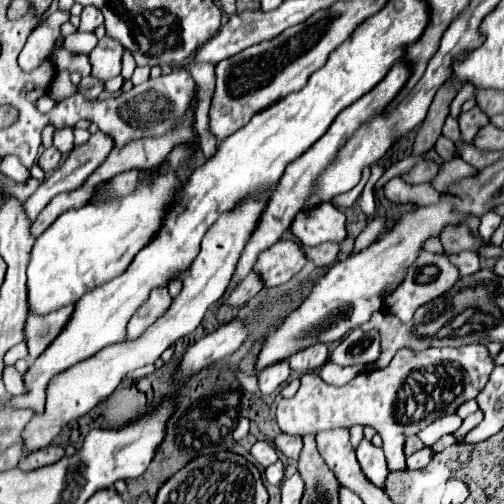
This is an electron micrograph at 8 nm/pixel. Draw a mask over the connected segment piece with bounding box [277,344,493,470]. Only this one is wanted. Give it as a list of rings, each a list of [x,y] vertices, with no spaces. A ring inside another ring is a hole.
[[[483,344],[477,346],[459,346],[459,348],[427,348],[421,352],[413,352],[411,348],[401,348],[391,364],[383,370],[365,370],[357,374],[349,384],[337,388],[321,380],[317,372],[307,372],[301,378],[301,388],[293,398],[281,398],[277,404],[277,424],[285,434],[317,434],[321,430],[331,428],[351,428],[355,424],[373,426],[383,436],[383,450],[387,458],[389,470],[403,470],[405,468],[405,454],[403,444],[405,438],[429,426],[433,420],[453,414],[463,402],[477,398],[477,392],[485,388],[489,374],[493,370],[493,360]]]

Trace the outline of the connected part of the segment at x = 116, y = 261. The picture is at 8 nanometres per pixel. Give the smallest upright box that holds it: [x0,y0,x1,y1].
[27,172,179,316]

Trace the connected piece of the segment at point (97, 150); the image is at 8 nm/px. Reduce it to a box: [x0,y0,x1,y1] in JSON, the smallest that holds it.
[23,132,113,222]

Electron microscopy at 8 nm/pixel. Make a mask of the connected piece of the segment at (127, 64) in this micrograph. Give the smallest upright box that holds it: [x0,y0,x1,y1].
[121,48,135,80]

